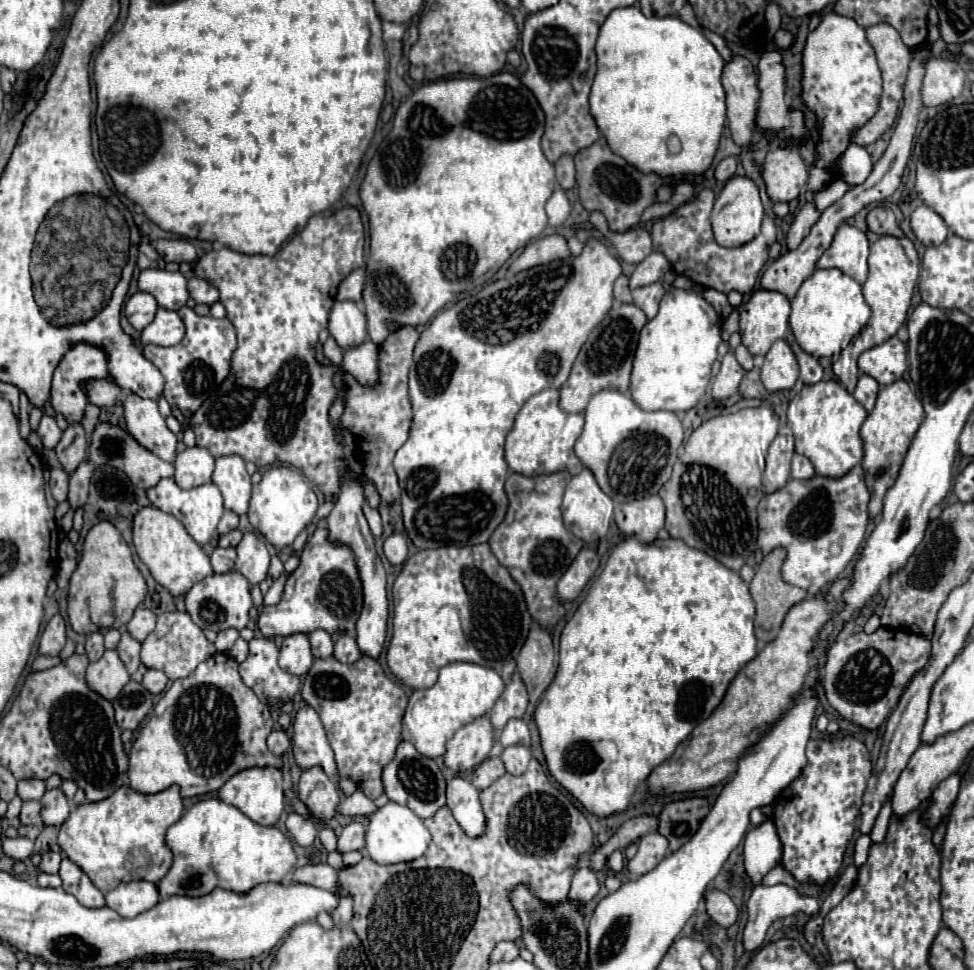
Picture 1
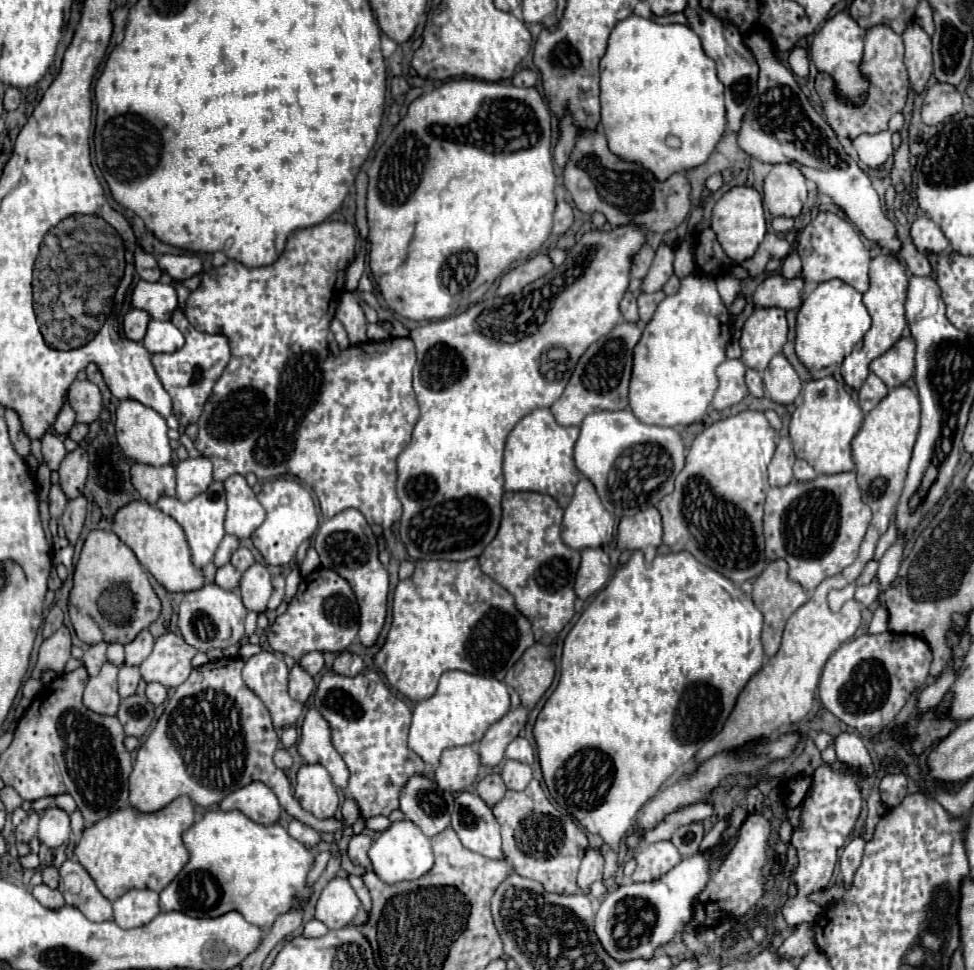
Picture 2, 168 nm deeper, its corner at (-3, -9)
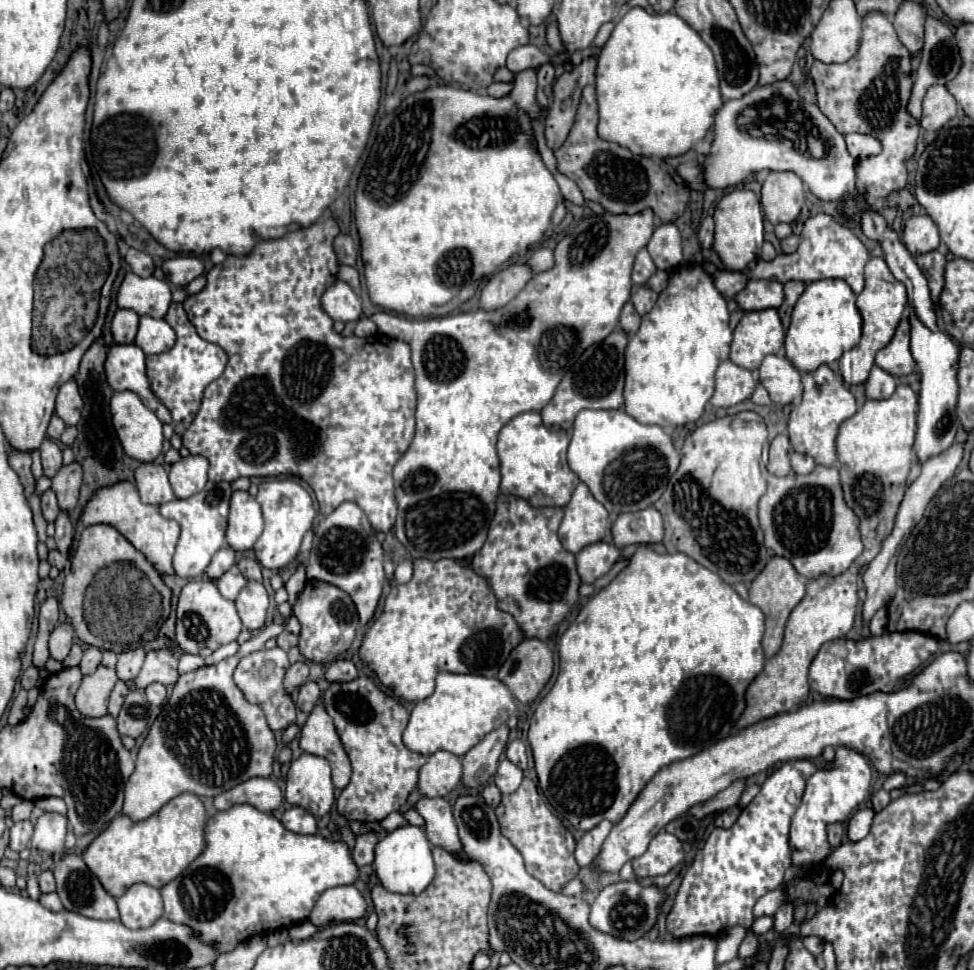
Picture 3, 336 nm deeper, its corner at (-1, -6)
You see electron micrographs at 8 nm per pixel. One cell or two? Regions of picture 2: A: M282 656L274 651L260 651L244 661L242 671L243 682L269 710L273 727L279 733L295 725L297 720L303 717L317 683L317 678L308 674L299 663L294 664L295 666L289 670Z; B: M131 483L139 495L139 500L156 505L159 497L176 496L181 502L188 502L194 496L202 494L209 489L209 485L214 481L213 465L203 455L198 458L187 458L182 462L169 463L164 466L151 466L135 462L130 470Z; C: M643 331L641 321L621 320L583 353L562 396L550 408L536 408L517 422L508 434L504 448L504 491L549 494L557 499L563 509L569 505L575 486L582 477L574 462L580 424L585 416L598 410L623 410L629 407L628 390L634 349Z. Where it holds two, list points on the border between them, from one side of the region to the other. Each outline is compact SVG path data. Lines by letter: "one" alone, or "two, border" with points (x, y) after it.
A: two, border (289, 670), (287, 674), (288, 693), (305, 705)
B: two, border (175, 464), (175, 480), (176, 495)
C: two, border (550, 408), (552, 416), (558, 423), (579, 426)

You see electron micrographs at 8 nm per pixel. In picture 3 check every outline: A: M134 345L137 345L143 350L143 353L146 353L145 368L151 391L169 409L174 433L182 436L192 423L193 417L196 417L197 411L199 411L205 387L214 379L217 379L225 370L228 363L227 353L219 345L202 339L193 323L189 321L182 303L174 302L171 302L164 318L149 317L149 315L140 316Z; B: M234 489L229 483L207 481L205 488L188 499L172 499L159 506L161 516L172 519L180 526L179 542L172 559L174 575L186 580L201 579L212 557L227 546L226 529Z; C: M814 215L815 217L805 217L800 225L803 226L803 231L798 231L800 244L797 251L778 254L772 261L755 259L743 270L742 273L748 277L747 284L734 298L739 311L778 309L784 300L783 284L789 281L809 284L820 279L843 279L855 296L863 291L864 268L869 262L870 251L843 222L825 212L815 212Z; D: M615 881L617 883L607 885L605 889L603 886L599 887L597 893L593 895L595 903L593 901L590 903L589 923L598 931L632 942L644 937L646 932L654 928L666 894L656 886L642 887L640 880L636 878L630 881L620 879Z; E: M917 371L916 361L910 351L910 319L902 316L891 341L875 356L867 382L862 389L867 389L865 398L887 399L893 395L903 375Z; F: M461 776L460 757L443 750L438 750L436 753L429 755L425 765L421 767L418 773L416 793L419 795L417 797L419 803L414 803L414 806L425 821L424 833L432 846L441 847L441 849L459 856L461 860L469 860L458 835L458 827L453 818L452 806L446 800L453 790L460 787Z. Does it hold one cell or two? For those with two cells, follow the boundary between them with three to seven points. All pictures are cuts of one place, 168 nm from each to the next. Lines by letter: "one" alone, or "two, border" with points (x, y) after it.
A: two, border (164, 317), (164, 320), (175, 333), (174, 343), (169, 350), (146, 355)
B: one
C: two, border (748, 279), (771, 279), (782, 284)
D: one
E: two, border (875, 364), (887, 370), (899, 380)
F: two, border (419, 796), (440, 796), (446, 798)

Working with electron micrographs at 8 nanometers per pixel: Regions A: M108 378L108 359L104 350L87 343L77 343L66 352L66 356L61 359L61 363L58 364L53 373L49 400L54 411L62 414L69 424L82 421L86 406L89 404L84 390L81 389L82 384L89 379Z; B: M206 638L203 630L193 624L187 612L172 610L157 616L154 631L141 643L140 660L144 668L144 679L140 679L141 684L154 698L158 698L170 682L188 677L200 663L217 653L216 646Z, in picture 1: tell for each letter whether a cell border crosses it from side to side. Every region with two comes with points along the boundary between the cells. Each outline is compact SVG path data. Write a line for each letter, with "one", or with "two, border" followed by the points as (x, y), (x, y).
A: one
B: two, border (144, 669), (155, 668), (161, 670), (170, 681)

